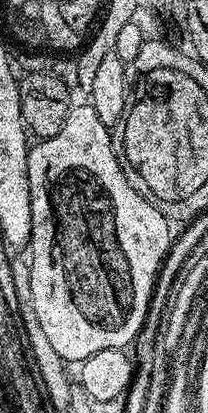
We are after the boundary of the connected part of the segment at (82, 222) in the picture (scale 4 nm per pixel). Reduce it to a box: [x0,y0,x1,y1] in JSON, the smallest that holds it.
[28,105,172,365]

